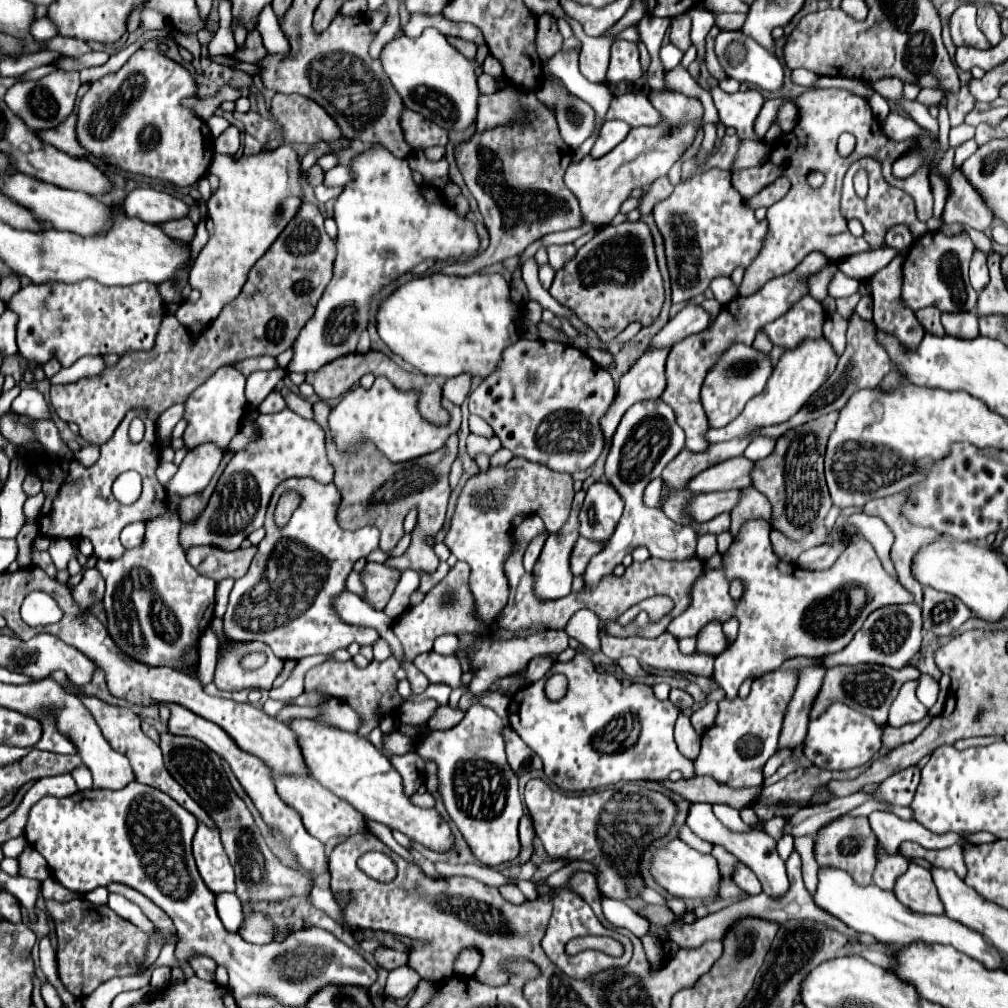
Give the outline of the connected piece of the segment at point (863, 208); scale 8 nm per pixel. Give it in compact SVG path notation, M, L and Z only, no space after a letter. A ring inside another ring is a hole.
M862 157L858 159L858 165L860 169L866 169L868 175L870 175L870 191L864 199L860 199L856 193L854 193L854 185L852 185L852 177L854 173L852 171L846 171L846 177L844 177L844 185L842 185L842 199L840 199L840 211L846 219L858 219L864 227L864 239L870 243L870 247L874 249L880 249L882 243L884 243L884 235L886 231L896 225L896 223L906 223L910 229L912 229L912 235L914 239L922 237L928 227L926 223L920 223L916 219L916 209L914 209L914 201L912 197L906 193L906 191L900 191L892 185L888 185L882 177L882 171L880 171L880 161L878 159L872 159L872 157Z

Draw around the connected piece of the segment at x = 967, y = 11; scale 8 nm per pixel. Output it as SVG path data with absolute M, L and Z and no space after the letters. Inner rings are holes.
M969 3L960 5L952 15L950 15L950 37L954 45L970 45L976 49L990 49L988 39L984 33L978 29L976 24L977 8Z

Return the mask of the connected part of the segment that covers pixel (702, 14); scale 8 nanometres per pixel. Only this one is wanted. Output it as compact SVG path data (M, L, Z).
M690 9L688 11L692 17L692 43L697 48L697 58L692 62L688 71L691 76L697 81L700 72L700 66L705 58L705 45L708 31L714 27L714 15L710 11L702 11L702 9Z

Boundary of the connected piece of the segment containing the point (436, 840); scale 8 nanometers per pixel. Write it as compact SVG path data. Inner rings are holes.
M290 719L286 725L294 731L300 743L300 753L304 755L304 763L310 775L322 787L328 787L328 791L348 801L364 817L380 821L390 829L398 829L412 841L418 841L432 851L444 853L452 847L454 837L448 823L438 815L436 809L420 809L410 803L402 789L402 777L392 767L390 759L366 737L316 723L312 719Z

